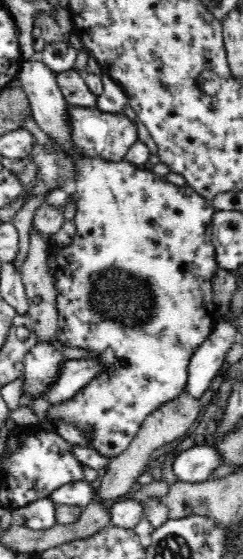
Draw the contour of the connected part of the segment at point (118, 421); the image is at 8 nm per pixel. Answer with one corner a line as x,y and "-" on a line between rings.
29,59
22,63
17,78
21,81
23,93
29,99
31,112
37,125
51,138
51,141
57,142
62,146
74,158
73,161
75,161
76,208
79,212
77,219
78,229
73,240
68,245
63,247
50,244
49,249
53,251
48,252
47,260
49,273
51,273
51,277
55,281
55,289
57,289
57,304
55,306
57,307
57,313
59,313
59,322
55,339
69,348
91,349
93,353
86,360
99,360
99,363
101,363
101,374
93,376
93,380
89,384
85,384
69,400
52,404
48,410
47,417
52,424
55,424
57,421
65,421
65,423
71,423
71,425
79,427
89,437
89,446
100,452
101,455
113,458
121,454
121,452
125,452
126,448
129,448
131,440
135,438
139,428
141,428
141,424
151,412
162,404
168,403
169,400
176,399
177,395
183,392
187,382
189,362
197,351
197,347
204,340
207,340
207,337
213,330
214,324
213,318
211,318
213,314
209,312
209,308
211,310
215,308
215,304
213,304
213,289
211,287
213,282
211,280
215,278
215,272
217,272
219,267
215,256
215,247
213,247
212,243
212,224
216,211
212,201
197,194
189,185
177,186
169,182
166,176
160,177
155,175
149,167
138,167
125,160
111,162
109,160
97,159
97,157
91,159
91,157
85,157
79,149
75,149
73,141
71,141
69,115
67,115
69,105
64,100
62,91
57,85
56,77
57,73
49,69
43,61

